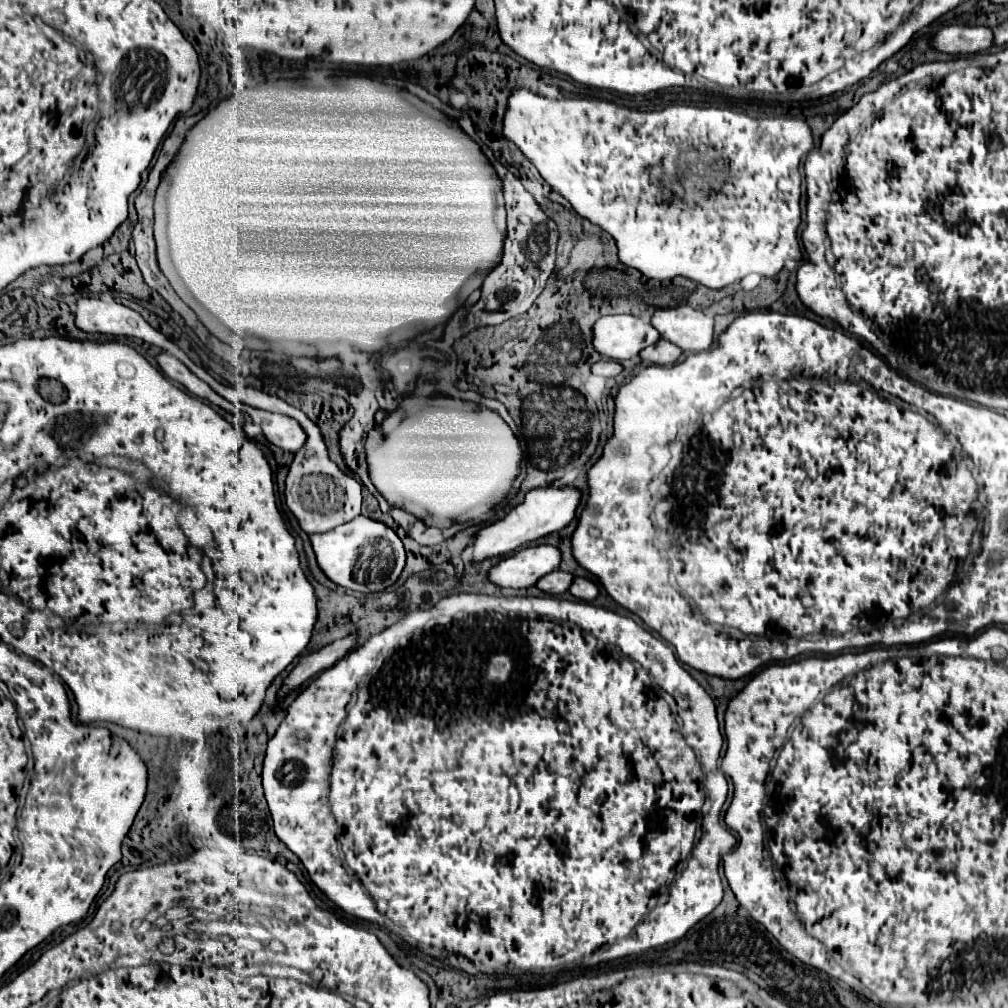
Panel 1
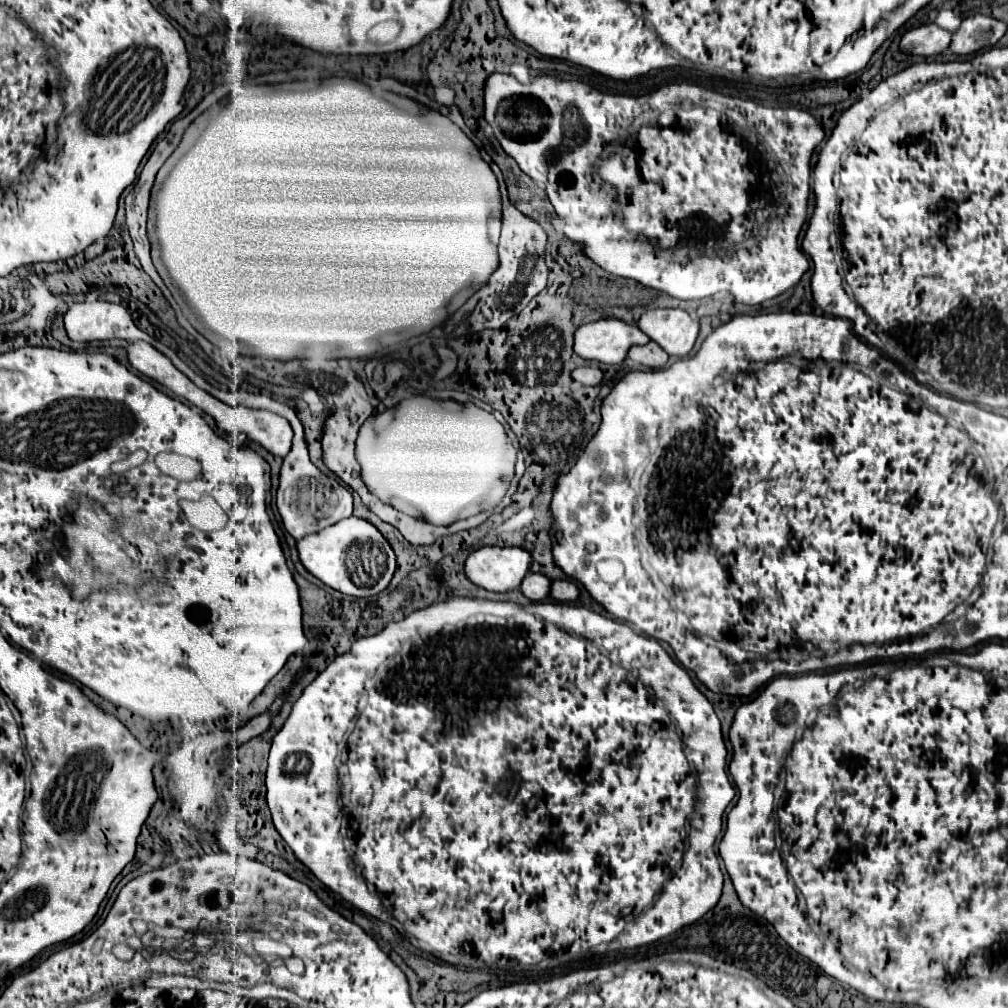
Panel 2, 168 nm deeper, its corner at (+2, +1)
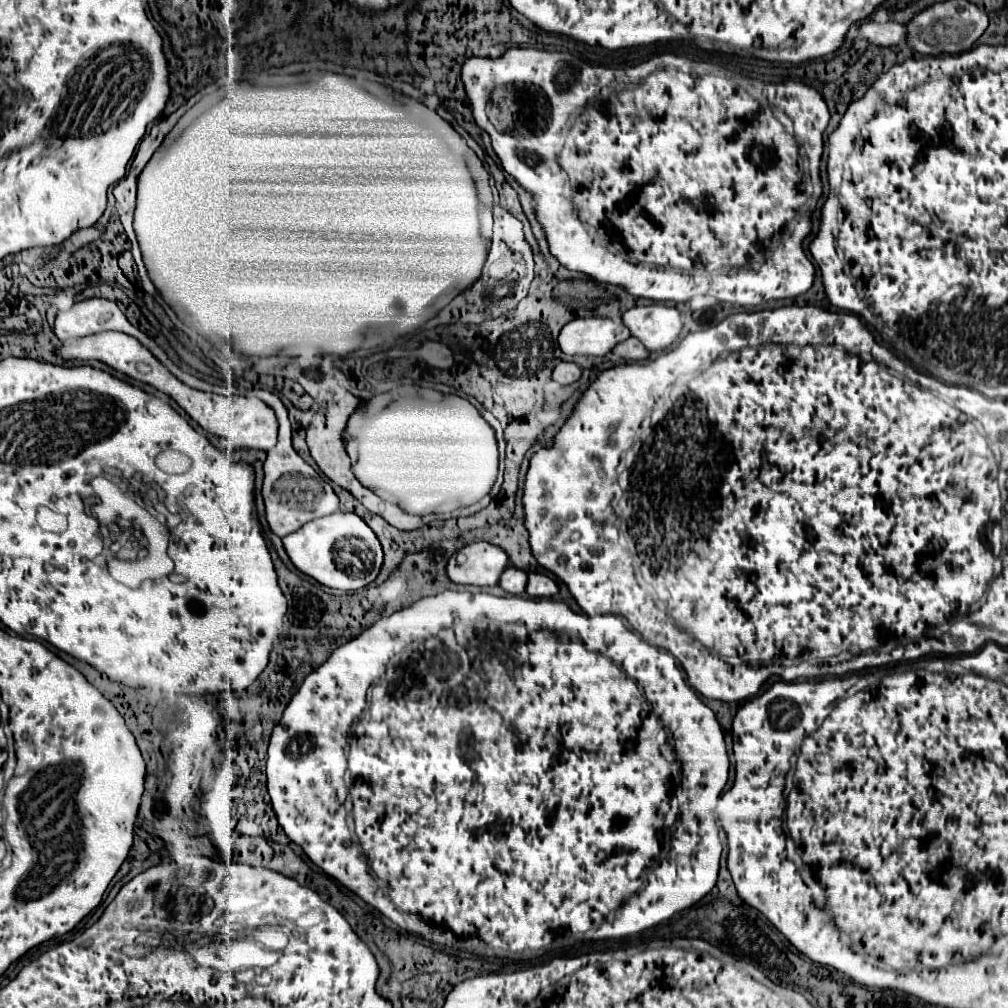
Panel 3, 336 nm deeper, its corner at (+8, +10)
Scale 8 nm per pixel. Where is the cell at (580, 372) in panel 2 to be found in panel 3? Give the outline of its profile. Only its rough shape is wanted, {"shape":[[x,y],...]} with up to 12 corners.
{"shape":[[554,367],[552,379],[569,385],[580,379],[582,368]]}

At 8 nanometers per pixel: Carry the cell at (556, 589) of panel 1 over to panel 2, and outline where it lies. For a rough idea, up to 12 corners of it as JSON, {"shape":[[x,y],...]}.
{"shape":[[529,573],[521,591],[531,601],[545,601],[553,581],[543,573]]}

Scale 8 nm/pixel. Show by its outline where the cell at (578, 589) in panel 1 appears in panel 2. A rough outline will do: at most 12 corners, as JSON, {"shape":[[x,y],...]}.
{"shape":[[569,579],[553,581],[555,601],[575,601],[579,587]]}

